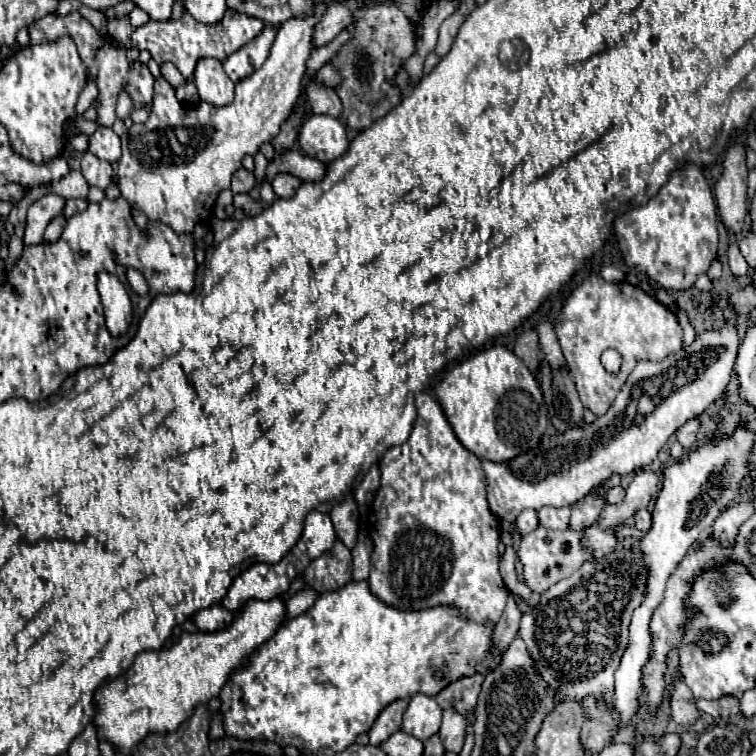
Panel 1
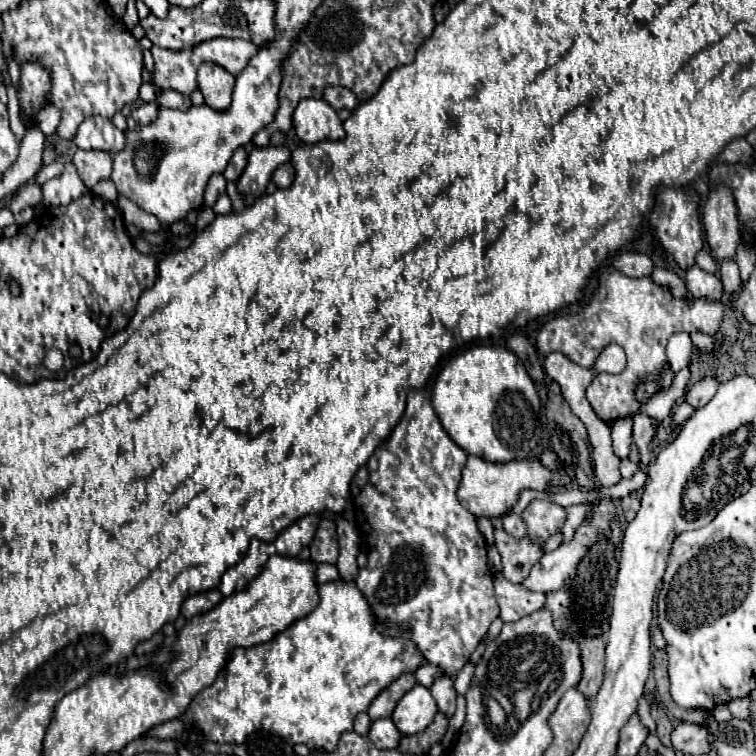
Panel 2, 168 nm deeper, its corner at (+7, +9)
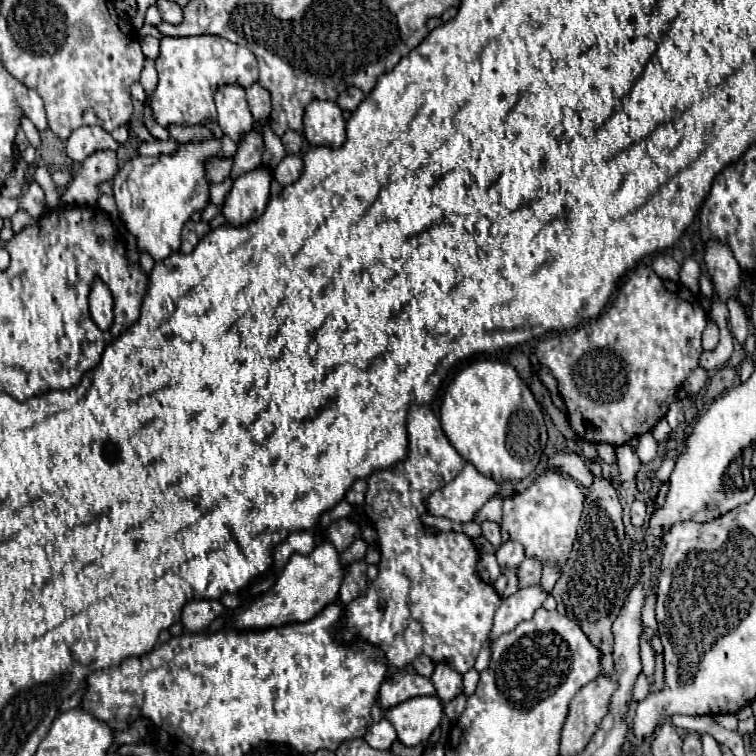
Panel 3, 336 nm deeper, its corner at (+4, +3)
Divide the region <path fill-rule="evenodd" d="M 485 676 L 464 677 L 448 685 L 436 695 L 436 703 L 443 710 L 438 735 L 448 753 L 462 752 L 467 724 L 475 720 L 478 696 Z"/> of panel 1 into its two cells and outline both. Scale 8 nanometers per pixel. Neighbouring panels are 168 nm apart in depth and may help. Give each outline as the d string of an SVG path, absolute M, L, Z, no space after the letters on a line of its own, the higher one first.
M485 676L464 677L448 685L436 695L436 703L442 710L454 709L466 719L467 724L475 720L478 696Z
M443 710L442 724L438 735L442 740L442 746L448 753L458 755L462 752L465 740L467 721L457 710Z

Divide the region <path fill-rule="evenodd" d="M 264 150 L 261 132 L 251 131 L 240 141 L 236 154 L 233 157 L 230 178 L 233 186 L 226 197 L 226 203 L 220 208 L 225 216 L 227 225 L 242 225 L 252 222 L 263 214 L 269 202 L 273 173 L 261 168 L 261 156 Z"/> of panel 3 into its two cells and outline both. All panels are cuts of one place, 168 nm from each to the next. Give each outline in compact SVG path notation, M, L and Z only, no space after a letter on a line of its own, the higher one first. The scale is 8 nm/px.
M251 131L240 141L233 157L230 178L236 180L238 176L261 167L261 156L264 150L261 132Z
M258 167L233 180L233 186L220 208L227 225L252 222L263 214L269 202L273 173Z

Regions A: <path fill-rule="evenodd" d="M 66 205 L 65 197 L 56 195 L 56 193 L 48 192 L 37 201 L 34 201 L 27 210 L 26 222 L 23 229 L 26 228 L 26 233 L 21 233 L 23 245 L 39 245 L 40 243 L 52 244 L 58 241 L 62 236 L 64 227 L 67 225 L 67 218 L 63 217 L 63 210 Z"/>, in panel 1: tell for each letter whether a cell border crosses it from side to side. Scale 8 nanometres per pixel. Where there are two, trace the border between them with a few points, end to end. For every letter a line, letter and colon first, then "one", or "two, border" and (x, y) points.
A: two, border (62, 215), (56, 216), (45, 227), (42, 236), (43, 241)

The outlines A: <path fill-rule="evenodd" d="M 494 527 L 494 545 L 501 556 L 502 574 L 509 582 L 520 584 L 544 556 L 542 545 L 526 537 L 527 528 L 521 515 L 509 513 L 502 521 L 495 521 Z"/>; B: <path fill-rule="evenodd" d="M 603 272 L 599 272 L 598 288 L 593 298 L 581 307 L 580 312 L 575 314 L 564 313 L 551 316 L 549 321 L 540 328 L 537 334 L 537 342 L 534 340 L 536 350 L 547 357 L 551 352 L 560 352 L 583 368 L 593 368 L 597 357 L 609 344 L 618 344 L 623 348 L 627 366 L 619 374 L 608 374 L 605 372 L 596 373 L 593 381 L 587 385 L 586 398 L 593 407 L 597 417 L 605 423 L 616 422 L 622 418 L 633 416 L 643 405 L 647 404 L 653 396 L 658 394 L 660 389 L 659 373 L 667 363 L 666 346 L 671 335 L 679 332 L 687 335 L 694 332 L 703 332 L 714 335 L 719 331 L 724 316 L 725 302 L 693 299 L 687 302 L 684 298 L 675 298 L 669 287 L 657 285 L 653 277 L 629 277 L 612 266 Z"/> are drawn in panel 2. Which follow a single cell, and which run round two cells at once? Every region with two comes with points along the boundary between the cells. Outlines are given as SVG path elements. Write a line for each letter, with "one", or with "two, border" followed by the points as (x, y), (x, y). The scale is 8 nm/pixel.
A: two, border (500, 521), (502, 527), (511, 536), (519, 539), (525, 537)
B: one

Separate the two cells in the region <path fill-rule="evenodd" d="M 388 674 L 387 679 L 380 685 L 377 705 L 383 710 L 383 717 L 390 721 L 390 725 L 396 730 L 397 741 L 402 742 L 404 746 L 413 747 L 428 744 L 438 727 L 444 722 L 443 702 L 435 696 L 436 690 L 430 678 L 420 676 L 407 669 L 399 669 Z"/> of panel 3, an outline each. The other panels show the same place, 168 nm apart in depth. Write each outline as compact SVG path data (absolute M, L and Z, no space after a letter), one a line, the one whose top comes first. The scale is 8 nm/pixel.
M410 668L399 669L393 673L396 674L394 676L392 673L388 674L379 689L377 705L380 706L383 713L386 713L389 708L394 708L394 706L410 700L410 698L431 696L436 693L430 678L420 676Z
M418 696L389 708L383 713L396 730L397 741L413 747L428 744L444 722L443 702L437 696Z

